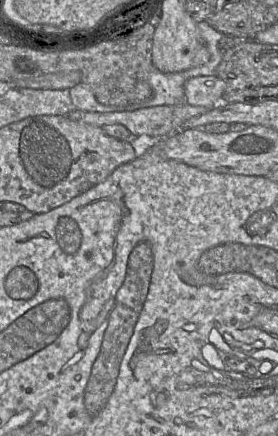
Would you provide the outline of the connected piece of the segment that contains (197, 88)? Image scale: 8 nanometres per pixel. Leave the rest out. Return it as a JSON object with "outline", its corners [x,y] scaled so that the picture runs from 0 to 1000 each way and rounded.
{"outline":[[[777,172],[694,177],[662,193],[658,236],[755,250],[799,232],[806,209],[809,188]]]}

